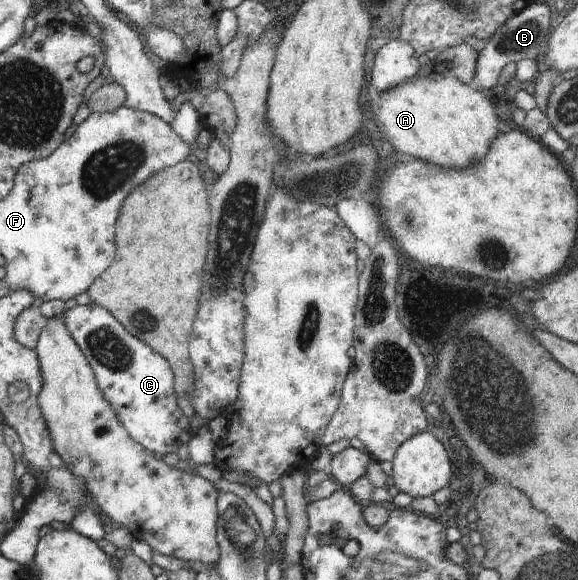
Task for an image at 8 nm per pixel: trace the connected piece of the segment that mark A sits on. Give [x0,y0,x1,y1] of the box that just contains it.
[371,77,499,170]

